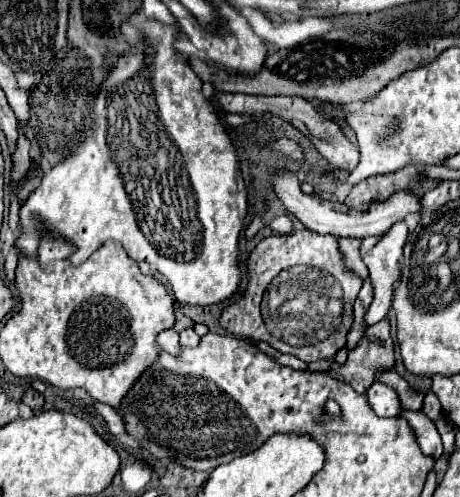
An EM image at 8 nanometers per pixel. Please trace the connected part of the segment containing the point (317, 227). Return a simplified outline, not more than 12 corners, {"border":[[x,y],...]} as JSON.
{"border":[[292,171],[272,189],[306,229],[336,237],[384,235],[420,213],[412,189],[368,211],[304,195]]}

